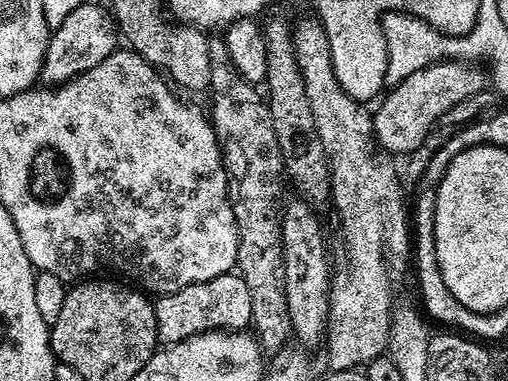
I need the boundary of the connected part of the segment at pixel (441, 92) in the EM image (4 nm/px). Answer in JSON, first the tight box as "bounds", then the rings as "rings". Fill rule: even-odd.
{"bounds":[374,60,485,156],"rings":[[[444,60],[413,72],[394,87],[395,91],[380,104],[379,111],[374,111],[374,141],[384,151],[395,156],[417,149],[422,144],[427,129],[442,114],[449,113],[458,102],[473,97],[482,88],[483,82],[485,86],[484,71],[482,74],[481,71],[475,69],[479,68],[472,68],[470,65],[454,60]],[[407,114],[412,114],[415,119],[412,122],[403,122]]]}

